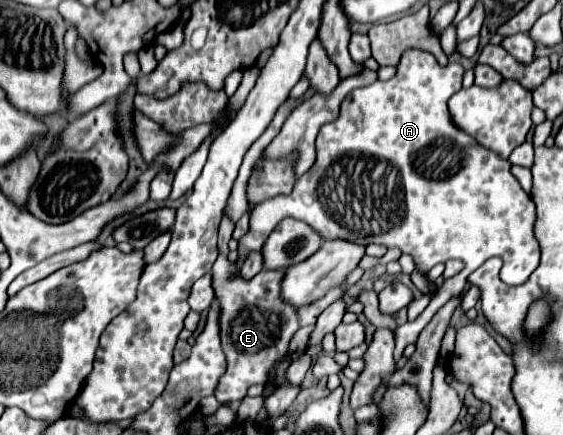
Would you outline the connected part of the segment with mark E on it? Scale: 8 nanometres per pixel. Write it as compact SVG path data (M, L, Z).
M223 217L221 227L219 227L219 245L217 245L219 257L211 271L215 297L221 305L219 335L221 335L221 347L223 347L225 359L227 359L227 369L221 375L221 379L215 387L215 393L213 393L221 405L241 401L247 395L247 389L251 385L259 385L259 383L265 385L273 367L285 357L285 353L289 349L289 341L295 335L295 331L305 325L315 325L315 321L323 313L323 309L329 303L333 303L337 297L341 297L364 274L364 270L358 267L347 275L345 287L329 289L329 293L325 297L313 301L313 305L293 307L293 305L285 303L281 297L281 281L285 277L285 269L277 269L277 271L263 269L257 277L253 277L249 281L245 281L241 275L235 273L235 263L231 263L227 259L227 253L229 253L227 243L231 239L233 227L235 225L227 217Z

